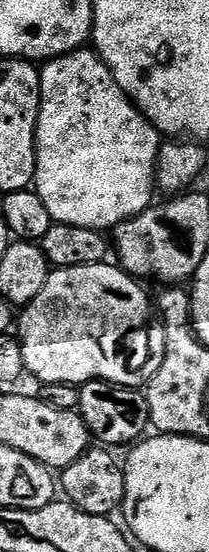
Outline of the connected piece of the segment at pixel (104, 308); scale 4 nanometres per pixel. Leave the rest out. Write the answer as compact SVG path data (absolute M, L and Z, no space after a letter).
M102 262L100 264L85 264L84 267L70 267L51 270L48 282L32 303L26 305L19 314L16 323L16 336L21 343L21 350L24 351L24 363L27 372L34 375L41 384L66 384L80 387L90 381L106 381L118 386L128 386L130 389L140 389L148 385L152 376L160 369L164 361L167 337L159 324L154 319L152 299L144 291L143 285L137 278L132 277L126 270L114 263Z

